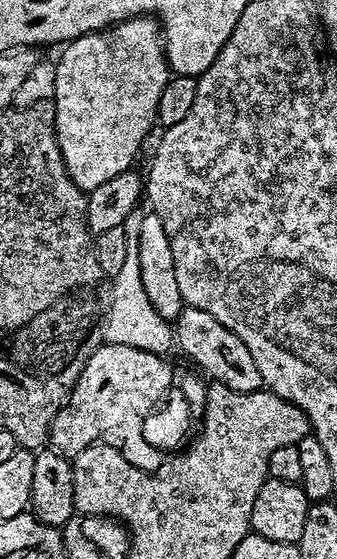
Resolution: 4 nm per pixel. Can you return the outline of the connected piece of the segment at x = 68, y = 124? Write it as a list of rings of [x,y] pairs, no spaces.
[[[135,16],[133,20],[124,20],[121,24],[114,24],[111,28],[106,28],[102,32],[89,32],[86,36],[79,36],[71,41],[63,49],[60,60],[55,61],[56,65],[56,95],[54,103],[56,105],[56,141],[62,150],[62,158],[70,178],[84,192],[90,193],[102,182],[110,182],[114,174],[122,174],[133,167],[136,155],[140,152],[140,147],[144,144],[144,139],[148,136],[152,124],[157,123],[156,111],[158,110],[158,98],[162,98],[162,90],[166,90],[166,82],[170,79],[170,69],[168,67],[168,57],[166,55],[166,41],[160,26],[160,21],[155,16]]]

